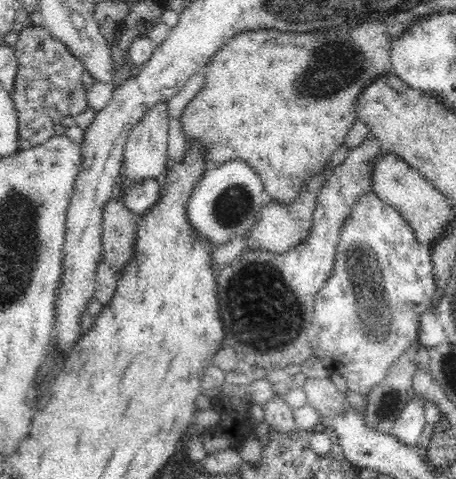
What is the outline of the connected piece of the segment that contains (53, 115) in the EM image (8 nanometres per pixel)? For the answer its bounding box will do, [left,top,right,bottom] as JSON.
[12,24,89,151]

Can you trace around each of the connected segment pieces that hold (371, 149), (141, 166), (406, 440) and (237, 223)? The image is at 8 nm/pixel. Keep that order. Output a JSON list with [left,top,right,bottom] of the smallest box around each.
[[202,134,384,455],[113,100,170,201],[391,394,426,446],[187,160,266,247]]

